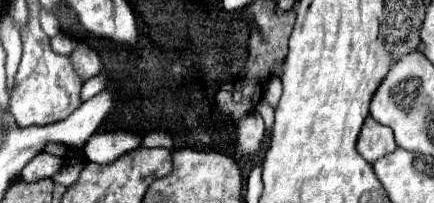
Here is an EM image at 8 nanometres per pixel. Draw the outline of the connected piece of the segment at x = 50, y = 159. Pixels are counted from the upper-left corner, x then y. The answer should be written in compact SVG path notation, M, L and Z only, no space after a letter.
M42 152L40 156L36 156L24 166L20 176L26 182L36 182L40 178L52 178L56 172L60 172L60 168L62 168L62 160L58 156Z

